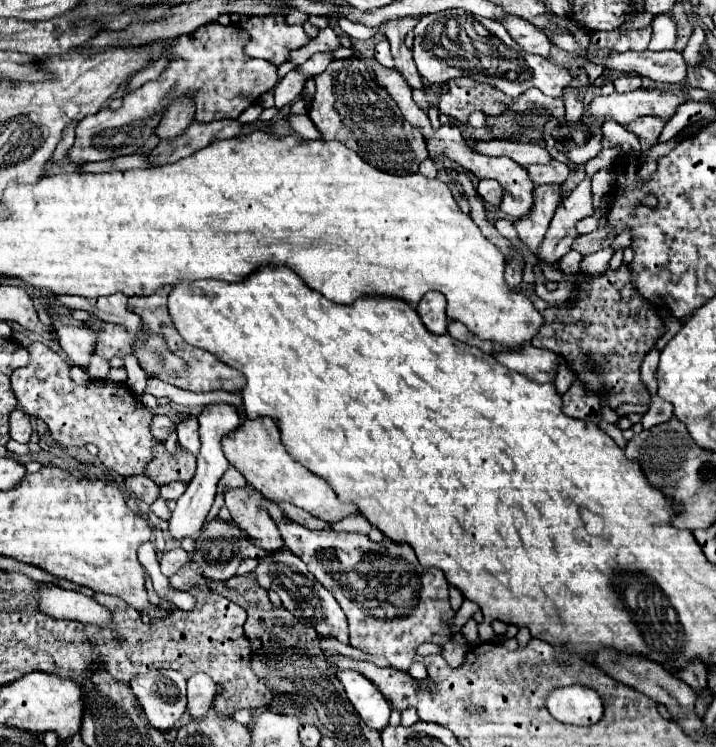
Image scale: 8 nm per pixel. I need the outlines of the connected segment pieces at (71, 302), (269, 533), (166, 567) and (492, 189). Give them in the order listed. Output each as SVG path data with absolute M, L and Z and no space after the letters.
M122 293L98 297L98 299L86 299L86 297L74 297L74 295L54 295L64 307L68 309L84 309L102 321L124 325L130 333L142 333L142 321L138 315L126 309L128 297Z
M240 487L226 491L226 507L234 523L244 529L248 541L266 553L286 549L282 535L274 521L260 509L266 499L252 487Z
M172 549L168 553L162 555L162 561L160 561L160 569L166 577L172 577L180 567L184 567L186 563L190 561L190 555L184 551L184 549Z
M482 179L482 181L478 183L476 191L478 191L478 195L480 195L486 203L490 203L490 205L494 205L494 207L498 207L498 203L502 201L502 185L498 185L496 181Z

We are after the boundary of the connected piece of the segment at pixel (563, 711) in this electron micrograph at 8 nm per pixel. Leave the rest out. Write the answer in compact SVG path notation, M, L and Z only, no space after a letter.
M570 685L554 689L546 699L550 715L570 725L594 725L604 715L604 703L594 689L586 685Z

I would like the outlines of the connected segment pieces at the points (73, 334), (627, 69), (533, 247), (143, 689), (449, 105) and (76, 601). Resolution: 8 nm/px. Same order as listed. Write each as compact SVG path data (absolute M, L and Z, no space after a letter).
M60 327L58 329L60 347L66 351L70 361L80 369L88 369L90 359L96 349L96 333L88 327Z
M674 50L660 51L660 53L626 51L626 53L616 53L616 55L588 53L586 59L594 61L594 63L602 63L604 67L612 67L622 73L638 73L656 83L678 85L678 83L684 83L684 79L686 79L684 58Z
M540 185L534 189L534 207L532 211L516 221L516 231L520 239L528 245L532 253L538 251L538 245L544 239L544 233L554 217L556 207L562 203L562 187L560 185Z
M152 671L130 681L150 727L168 731L186 711L186 679L178 671Z
M458 77L442 85L438 109L442 115L454 117L460 123L468 123L472 111L482 111L484 115L502 115L514 99L502 91L478 83L470 77Z
M54 585L40 587L38 609L56 619L78 619L92 625L108 625L112 621L110 611L98 605L94 599Z

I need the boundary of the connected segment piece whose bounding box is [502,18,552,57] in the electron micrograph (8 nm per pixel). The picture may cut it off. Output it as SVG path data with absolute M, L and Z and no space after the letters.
M507 18L502 25L526 53L550 57L552 43L548 41L548 37L544 37L544 31L521 18Z

